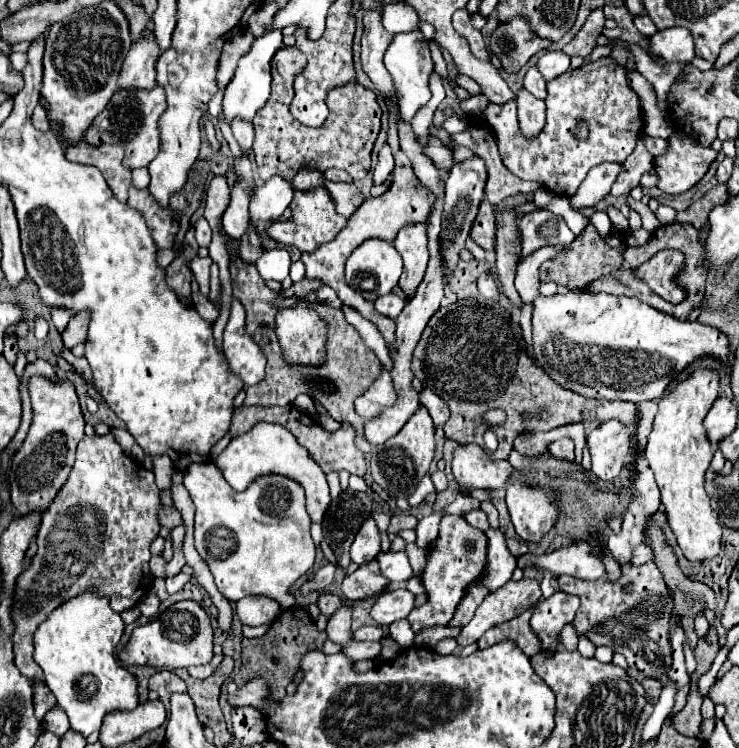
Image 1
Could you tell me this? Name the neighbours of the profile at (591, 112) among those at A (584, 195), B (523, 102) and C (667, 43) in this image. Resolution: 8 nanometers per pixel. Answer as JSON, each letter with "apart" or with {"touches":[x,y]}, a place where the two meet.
{"A":{"touches":[590,171]},"B":{"touches":[517,122]},"C":"apart"}

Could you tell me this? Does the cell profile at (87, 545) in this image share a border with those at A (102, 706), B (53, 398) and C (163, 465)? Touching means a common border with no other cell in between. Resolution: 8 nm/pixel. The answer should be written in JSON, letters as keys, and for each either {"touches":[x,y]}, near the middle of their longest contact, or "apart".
{"A":{"touches":[54,611]},"B":{"touches":[67,476]},"C":{"touches":[155,481]}}

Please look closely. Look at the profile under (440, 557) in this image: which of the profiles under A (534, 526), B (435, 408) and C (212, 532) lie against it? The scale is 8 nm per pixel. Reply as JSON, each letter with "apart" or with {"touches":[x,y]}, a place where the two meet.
{"A":"apart","B":"apart","C":"apart"}

